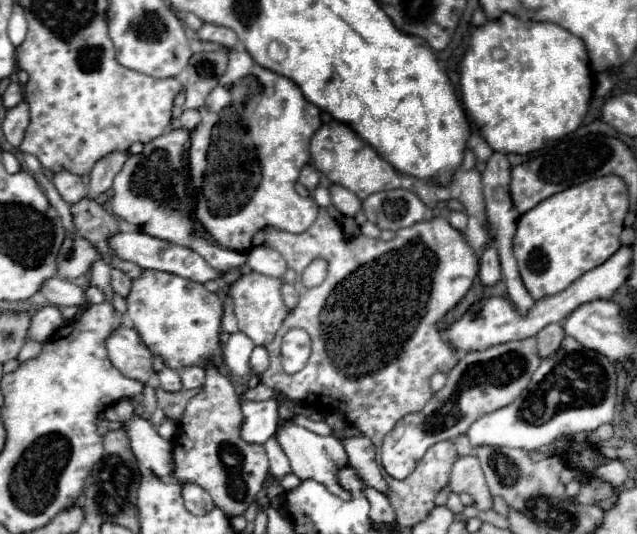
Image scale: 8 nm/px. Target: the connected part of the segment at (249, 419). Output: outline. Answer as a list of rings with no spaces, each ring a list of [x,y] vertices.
[[[243,402],[243,424],[241,424],[241,438],[251,444],[265,444],[275,432],[279,422],[277,402]]]

